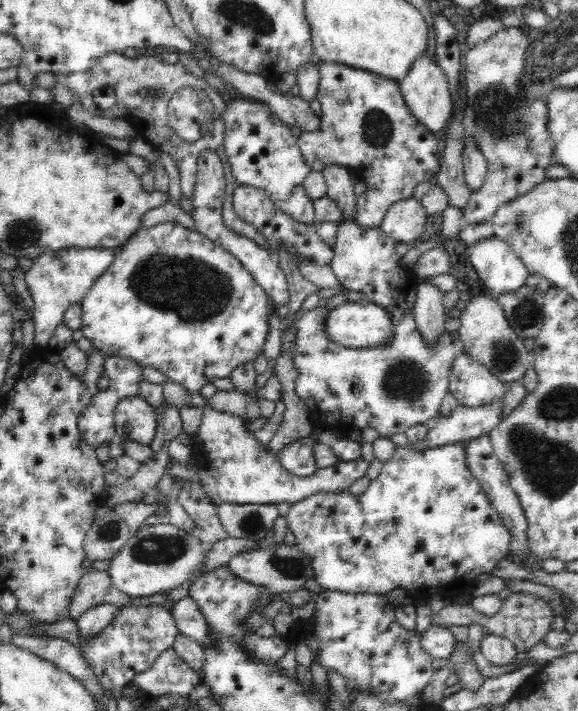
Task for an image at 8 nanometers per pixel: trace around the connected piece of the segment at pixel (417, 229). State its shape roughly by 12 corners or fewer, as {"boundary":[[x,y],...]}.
{"boundary":[[420,200],[388,208],[380,228],[394,242],[419,242],[426,224]]}

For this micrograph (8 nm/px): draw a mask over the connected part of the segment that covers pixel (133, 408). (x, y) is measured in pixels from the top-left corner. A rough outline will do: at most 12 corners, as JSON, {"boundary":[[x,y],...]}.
{"boundary":[[140,396],[115,408],[114,439],[150,446],[156,415]]}

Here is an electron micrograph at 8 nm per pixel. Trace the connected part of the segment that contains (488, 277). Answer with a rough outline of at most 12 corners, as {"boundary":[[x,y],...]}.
{"boundary":[[480,238],[467,251],[491,296],[516,292],[528,269],[507,242]]}

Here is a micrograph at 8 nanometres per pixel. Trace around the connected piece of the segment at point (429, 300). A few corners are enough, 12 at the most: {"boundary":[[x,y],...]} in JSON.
{"boundary":[[433,277],[418,281],[412,317],[429,346],[449,310]]}

